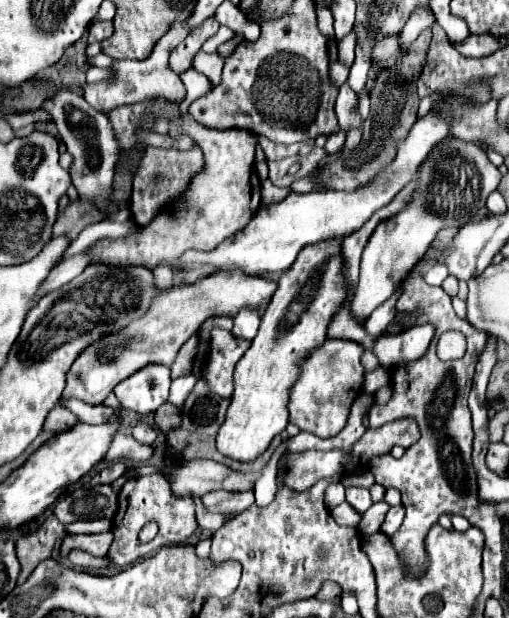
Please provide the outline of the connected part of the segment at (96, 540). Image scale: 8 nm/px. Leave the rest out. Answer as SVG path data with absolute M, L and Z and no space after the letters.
M110 531L100 535L66 535L60 547L60 553L62 553L62 559L66 559L70 549L82 549L94 557L104 557L112 541L113 533Z

